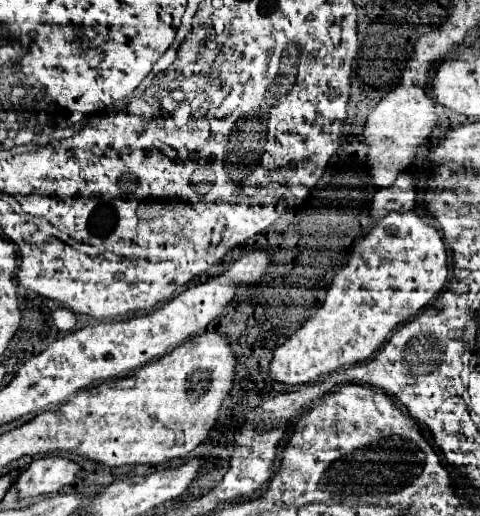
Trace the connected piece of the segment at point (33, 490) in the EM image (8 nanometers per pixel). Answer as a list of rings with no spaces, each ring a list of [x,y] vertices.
[[[40,456],[16,480],[20,498],[52,494],[72,484],[78,474],[78,464],[62,456]]]

